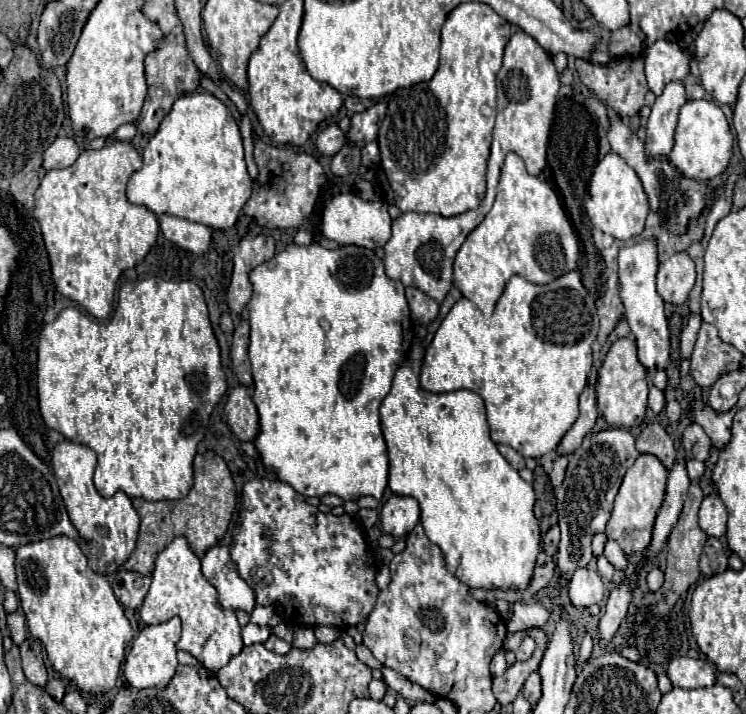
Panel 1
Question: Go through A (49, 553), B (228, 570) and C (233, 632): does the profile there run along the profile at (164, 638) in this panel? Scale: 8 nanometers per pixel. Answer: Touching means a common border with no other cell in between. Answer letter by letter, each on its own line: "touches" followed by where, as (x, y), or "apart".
A: touches (126, 652)
B: apart
C: touches (168, 620)

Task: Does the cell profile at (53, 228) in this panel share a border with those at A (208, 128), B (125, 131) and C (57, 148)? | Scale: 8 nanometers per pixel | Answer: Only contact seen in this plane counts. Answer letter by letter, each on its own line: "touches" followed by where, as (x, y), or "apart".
A: touches (126, 188)
B: touches (121, 139)
C: touches (66, 166)

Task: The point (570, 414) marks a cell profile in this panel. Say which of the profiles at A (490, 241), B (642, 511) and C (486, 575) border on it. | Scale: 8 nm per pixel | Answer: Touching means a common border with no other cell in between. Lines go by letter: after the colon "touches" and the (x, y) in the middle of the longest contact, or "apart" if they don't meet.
A: touches (527, 280)
B: apart
C: touches (456, 390)

